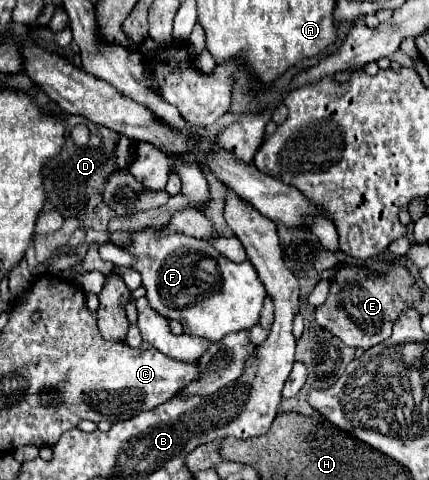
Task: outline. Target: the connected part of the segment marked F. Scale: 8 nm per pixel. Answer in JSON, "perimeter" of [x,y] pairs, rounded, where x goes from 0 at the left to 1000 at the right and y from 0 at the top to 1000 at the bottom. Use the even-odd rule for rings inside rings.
{"perimeter":[[[352,475],[315,483],[310,513],[296,521],[319,533],[310,558],[329,567],[343,625],[375,658],[422,671],[431,696],[492,713],[604,675],[622,608],[580,542],[548,550],[464,496],[427,488],[366,496],[361,483]]]}

